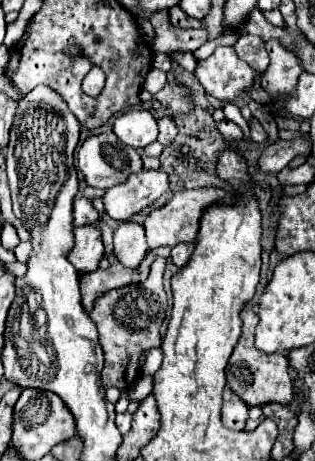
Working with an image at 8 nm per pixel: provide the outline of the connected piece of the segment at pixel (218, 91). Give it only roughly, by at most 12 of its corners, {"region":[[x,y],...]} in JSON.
{"region":[[216,48],[194,76],[206,94],[236,102],[254,70],[234,48]]}

